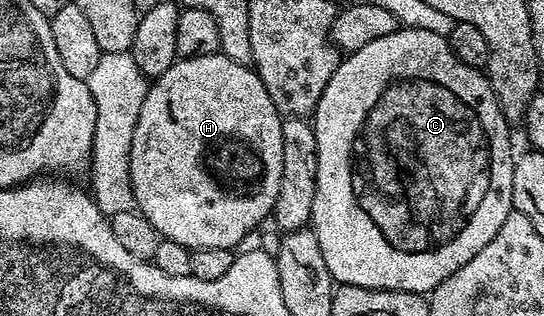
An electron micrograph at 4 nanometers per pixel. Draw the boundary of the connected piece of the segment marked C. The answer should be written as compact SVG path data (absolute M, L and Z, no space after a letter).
M400 26L392 34L384 34L384 38L376 38L368 42L368 46L360 46L360 50L349 53L339 63L328 86L324 86L324 94L316 106L312 123L318 147L312 231L320 242L324 266L328 266L330 277L338 284L429 294L436 286L440 286L440 282L444 282L444 278L456 274L464 262L476 258L476 254L480 254L480 250L484 250L484 246L496 238L496 230L504 226L504 218L508 218L513 209L512 174L516 156L515 153L510 153L511 125L494 97L490 81L479 69L460 62L460 58L456 58L450 48L449 39L440 34L432 34L432 30Z

